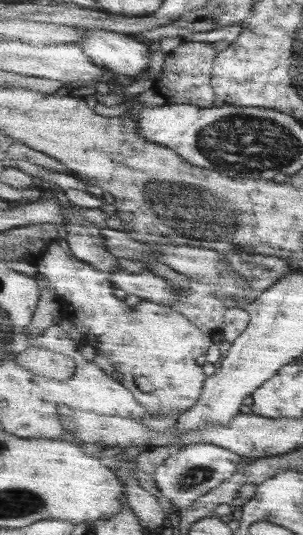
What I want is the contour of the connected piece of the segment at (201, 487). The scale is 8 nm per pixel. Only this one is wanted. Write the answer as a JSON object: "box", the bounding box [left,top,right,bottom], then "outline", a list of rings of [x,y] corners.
{"box":[152,443,244,511],"outline":[[[198,443],[198,445],[186,445],[180,451],[170,453],[170,457],[152,471],[152,477],[156,481],[160,495],[170,499],[176,511],[186,511],[194,503],[198,503],[204,495],[212,493],[216,487],[232,479],[242,469],[242,463],[244,457],[226,447]]]}

